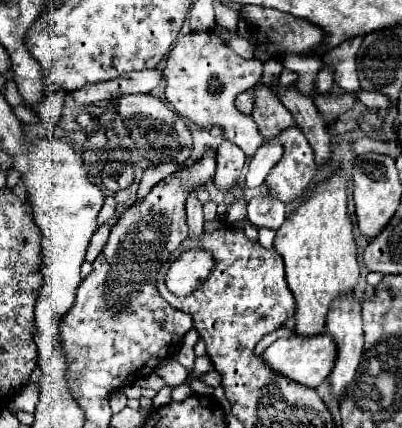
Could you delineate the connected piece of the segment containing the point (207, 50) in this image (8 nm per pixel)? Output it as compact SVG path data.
M214 31L186 33L172 47L164 63L164 95L174 105L174 111L192 125L206 129L208 125L222 125L224 137L242 147L242 151L252 157L256 149L264 143L252 117L242 115L234 107L234 97L250 87L256 87L262 79L262 63L258 59L242 59Z

